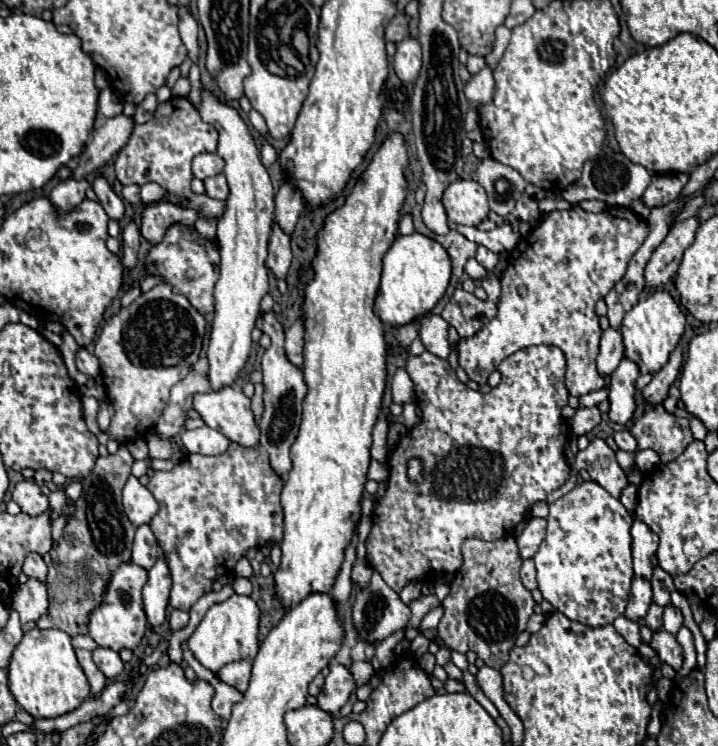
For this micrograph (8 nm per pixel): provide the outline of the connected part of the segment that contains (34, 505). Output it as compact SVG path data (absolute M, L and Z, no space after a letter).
M21 480L13 490L13 500L29 516L37 516L49 508L47 496L41 492L41 488L33 480Z

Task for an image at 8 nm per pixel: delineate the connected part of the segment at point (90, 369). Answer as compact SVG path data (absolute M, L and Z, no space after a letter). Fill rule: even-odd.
M79 348L77 350L77 368L79 368L79 372L95 378L99 374L99 358L95 354L87 352L85 348Z

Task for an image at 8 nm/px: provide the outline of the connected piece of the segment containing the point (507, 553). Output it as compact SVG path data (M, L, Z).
M505 536L495 542L475 538L463 542L463 566L455 574L447 598L441 602L445 614L437 628L437 634L449 648L457 652L473 650L495 670L505 666L509 650L515 646L517 636L525 630L535 606L531 592L525 590L519 578L521 562L523 558L519 556L513 536Z

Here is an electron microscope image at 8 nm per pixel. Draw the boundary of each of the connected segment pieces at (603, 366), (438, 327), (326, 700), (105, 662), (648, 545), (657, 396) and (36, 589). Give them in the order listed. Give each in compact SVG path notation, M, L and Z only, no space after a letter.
M607 328L601 336L601 350L599 350L599 356L597 356L599 374L609 376L619 366L623 356L625 356L625 348L623 348L621 332Z
M425 314L417 322L419 322L419 338L421 338L423 346L431 354L435 354L439 358L447 358L451 352L449 340L447 340L449 324L437 314Z
M331 662L329 666L329 674L325 676L325 684L321 688L321 694L317 696L317 704L329 712L329 714L337 714L349 700L351 692L355 692L355 680L353 674L349 672L347 666L339 664L339 662Z
M97 648L97 650L93 650L93 662L97 664L97 668L109 680L115 680L117 676L121 676L121 672L125 668L125 664L119 658L119 654L113 652L113 650L109 650L109 648Z
M633 514L631 538L633 538L633 546L631 548L633 548L633 568L635 568L635 574L649 580L653 568L657 566L655 552L657 552L657 540L659 538L635 514Z
M681 344L673 350L673 354L669 356L667 364L657 372L653 374L653 380L647 384L647 388L643 390L643 398L649 402L649 404L661 404L665 398L667 398L667 392L669 392L669 386L673 384L673 380L677 378L679 374L679 368L681 368L681 362L683 362L683 348Z
M27 578L27 582L13 588L9 604L21 616L21 622L35 622L41 614L47 612L47 586L43 582L37 582L35 578Z

